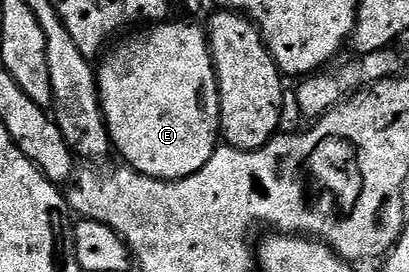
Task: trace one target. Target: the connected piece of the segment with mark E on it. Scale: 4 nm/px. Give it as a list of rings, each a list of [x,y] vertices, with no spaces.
[[[157,22],[148,31],[138,31],[141,32],[138,36],[123,41],[109,57],[106,55],[100,61],[101,68],[99,64],[96,69],[101,109],[116,155],[121,155],[128,167],[156,180],[182,180],[203,170],[219,146],[221,130],[217,71],[209,52],[206,29],[197,24],[173,23]]]

